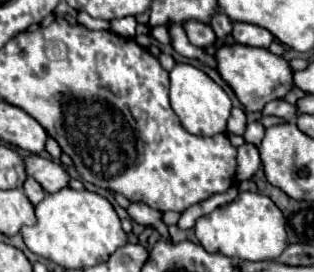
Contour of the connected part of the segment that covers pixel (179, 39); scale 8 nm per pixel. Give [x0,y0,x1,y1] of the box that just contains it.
[167,23,215,69]

